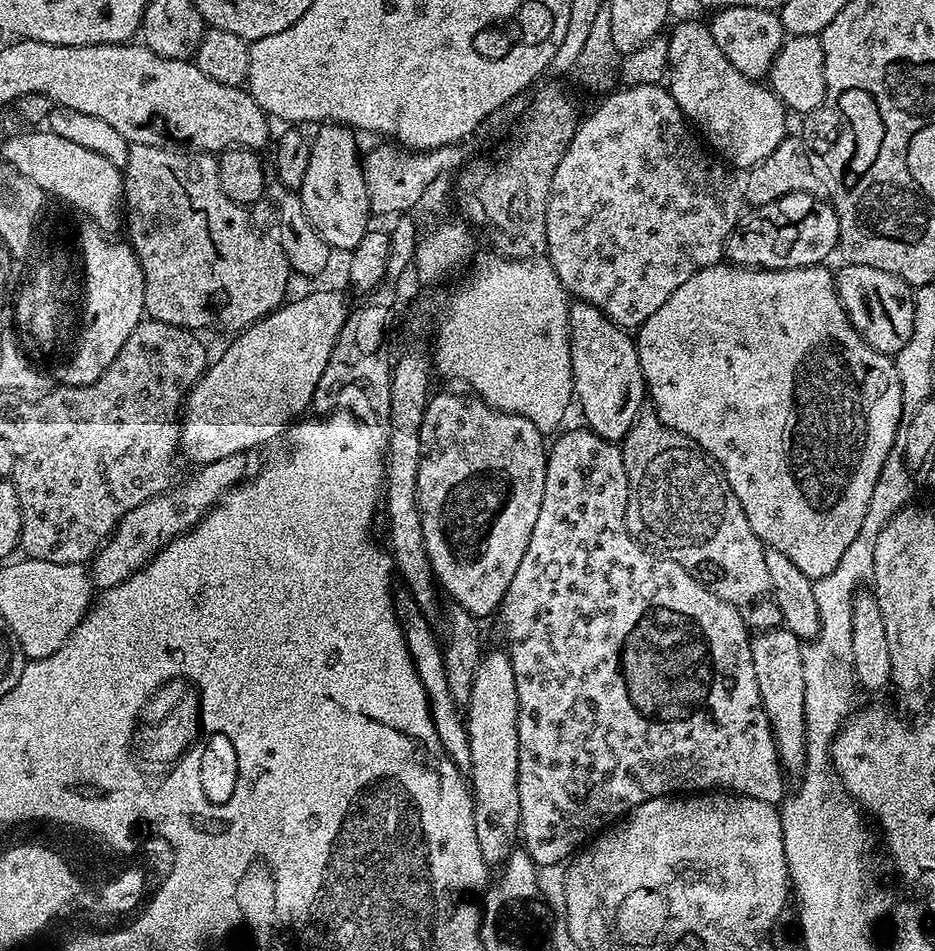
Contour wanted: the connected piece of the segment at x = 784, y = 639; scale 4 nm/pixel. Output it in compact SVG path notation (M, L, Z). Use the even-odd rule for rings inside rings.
M786 627L757 632L749 639L754 678L758 678L760 707L772 727L776 753L785 773L803 773L806 762L806 690L802 682L805 645Z

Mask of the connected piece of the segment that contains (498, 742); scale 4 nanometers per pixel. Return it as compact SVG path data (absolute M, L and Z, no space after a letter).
M485 651L480 658L478 674L475 675L475 688L471 694L471 702L466 710L468 725L468 741L470 742L470 791L472 793L472 809L474 810L474 834L478 834L478 846L482 850L485 865L503 865L504 861L517 847L520 834L520 799L518 798L518 690L514 678L514 666L510 662L507 651Z

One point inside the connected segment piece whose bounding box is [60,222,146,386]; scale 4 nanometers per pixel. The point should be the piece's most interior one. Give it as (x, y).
(115, 284)

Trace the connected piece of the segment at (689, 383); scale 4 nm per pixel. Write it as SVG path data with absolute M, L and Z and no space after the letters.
M727 262L711 264L702 270L698 270L698 274L686 278L686 282L682 282L682 286L678 286L678 290L674 290L674 294L670 294L670 298L666 298L666 302L662 302L662 306L658 306L658 310L654 310L654 314L650 314L650 318L646 318L646 322L640 325L634 336L638 358L642 366L642 374L644 375L644 387L651 403L652 400L656 403L654 405L656 417L666 426L678 430L678 434L686 434L686 438L698 442L698 446L702 446L702 450L706 450L706 454L710 454L719 462L726 474L726 478L730 482L730 486L734 490L734 494L738 498L738 502L742 506L742 510L746 514L746 522L750 522L752 533L760 541L763 541L767 547L786 554L786 558L790 558L790 562L794 562L794 566L798 566L798 570L802 570L802 574L806 574L809 580L813 582L826 574L830 574L830 570L834 570L834 566L838 566L838 562L842 559L842 554L846 554L846 549L850 546L850 542L854 542L855 536L858 535L858 530L862 530L862 518L866 518L866 506L870 506L870 494L874 494L874 482L878 482L878 474L882 474L882 462L886 462L886 454L890 454L890 450L898 443L898 433L901 431L902 421L906 416L904 399L902 398L902 382L898 378L895 359L884 352L875 352L861 338L860 332L850 322L850 318L842 306L840 295L836 293L835 275L831 271L828 273L826 269L827 267L824 266L755 269L742 268Z

